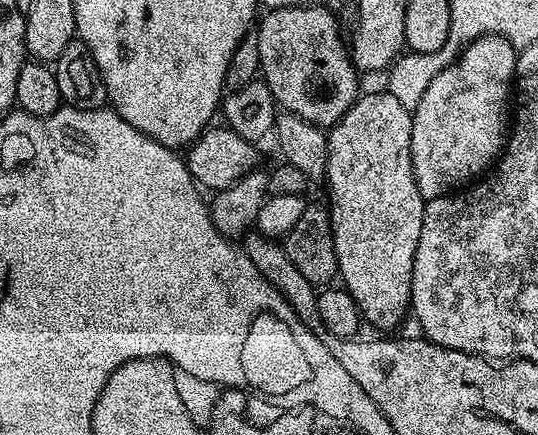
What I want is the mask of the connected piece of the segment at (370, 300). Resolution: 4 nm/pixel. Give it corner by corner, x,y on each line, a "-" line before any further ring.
387,90
381,92
369,92
358,95
357,101
347,110
347,114
343,114
343,118
338,124
333,125
327,132
327,166
325,167
324,183
329,183
329,200
328,210
329,218
332,224
332,236
335,242
336,262
338,275
343,281
342,285
348,291
357,308
362,314
362,319
381,330
393,329
408,313
412,300
410,298
411,278
413,277
415,250
418,249
419,236
422,233
423,214
425,213
426,200
420,196
419,188
416,186
415,174
412,172
412,156
411,156
411,136
412,136
412,120
410,109
403,106
403,102
399,102
399,98
395,98

